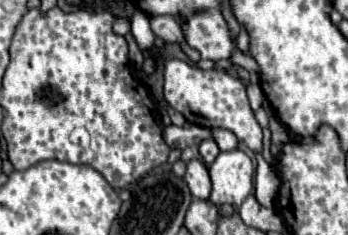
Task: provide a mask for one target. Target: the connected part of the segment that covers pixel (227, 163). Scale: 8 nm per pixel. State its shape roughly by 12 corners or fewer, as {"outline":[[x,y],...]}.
{"outline":[[240,149],[210,165],[208,203],[240,207],[254,187],[254,165]]}

